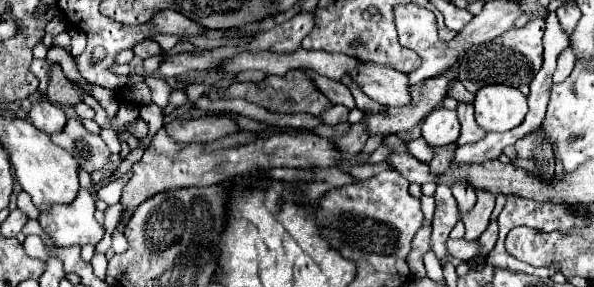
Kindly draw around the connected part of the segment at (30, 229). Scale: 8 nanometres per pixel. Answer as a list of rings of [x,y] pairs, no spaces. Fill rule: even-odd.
[[[29,221],[25,227],[23,227],[22,232],[28,235],[39,235],[42,238],[43,242],[48,246],[55,247],[55,243],[45,234],[43,229],[41,229],[41,225],[37,223],[37,221]]]

